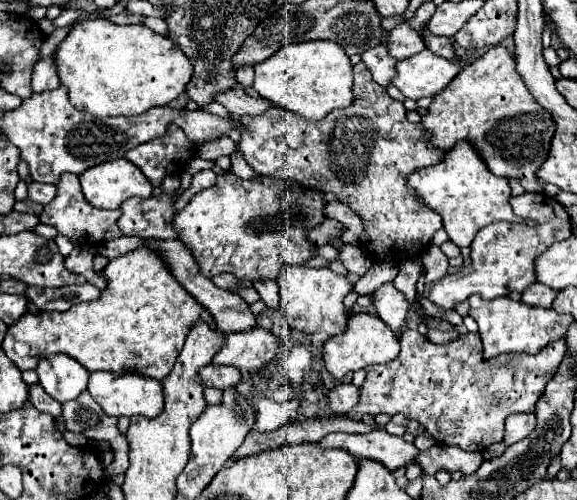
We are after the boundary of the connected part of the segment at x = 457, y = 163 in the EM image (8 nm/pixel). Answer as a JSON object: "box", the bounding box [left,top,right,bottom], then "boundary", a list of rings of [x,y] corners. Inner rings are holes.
{"box":[408,143,528,247],"boundary":[[[456,143],[446,159],[432,167],[422,167],[408,177],[408,185],[416,195],[434,211],[442,215],[444,229],[452,243],[458,247],[470,247],[476,233],[492,223],[510,221],[510,223],[528,223],[526,219],[514,215],[510,207],[510,185],[506,177],[498,177],[488,171],[484,159],[478,155],[478,149],[472,143]]]}

